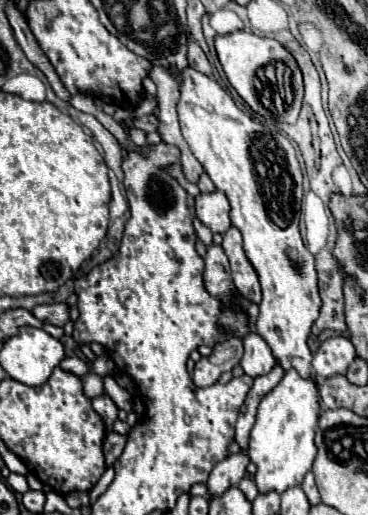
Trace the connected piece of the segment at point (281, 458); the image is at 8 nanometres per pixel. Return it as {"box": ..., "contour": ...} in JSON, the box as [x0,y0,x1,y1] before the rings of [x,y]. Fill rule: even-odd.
{"box":[248,370,320,494],"contour":[[[288,370],[280,384],[260,402],[256,424],[250,434],[248,458],[256,464],[254,482],[260,494],[286,492],[302,484],[304,474],[312,468],[316,458],[314,432],[320,414],[320,394],[314,380],[302,378],[296,370]]]}

